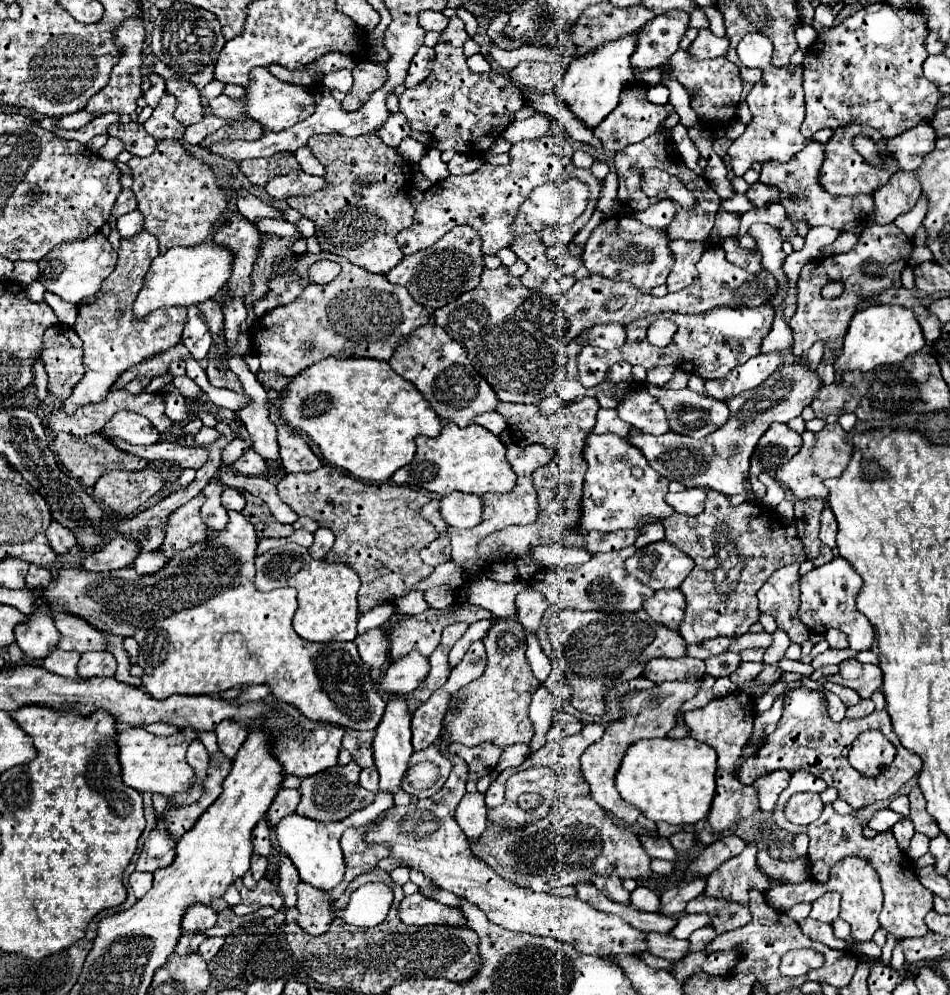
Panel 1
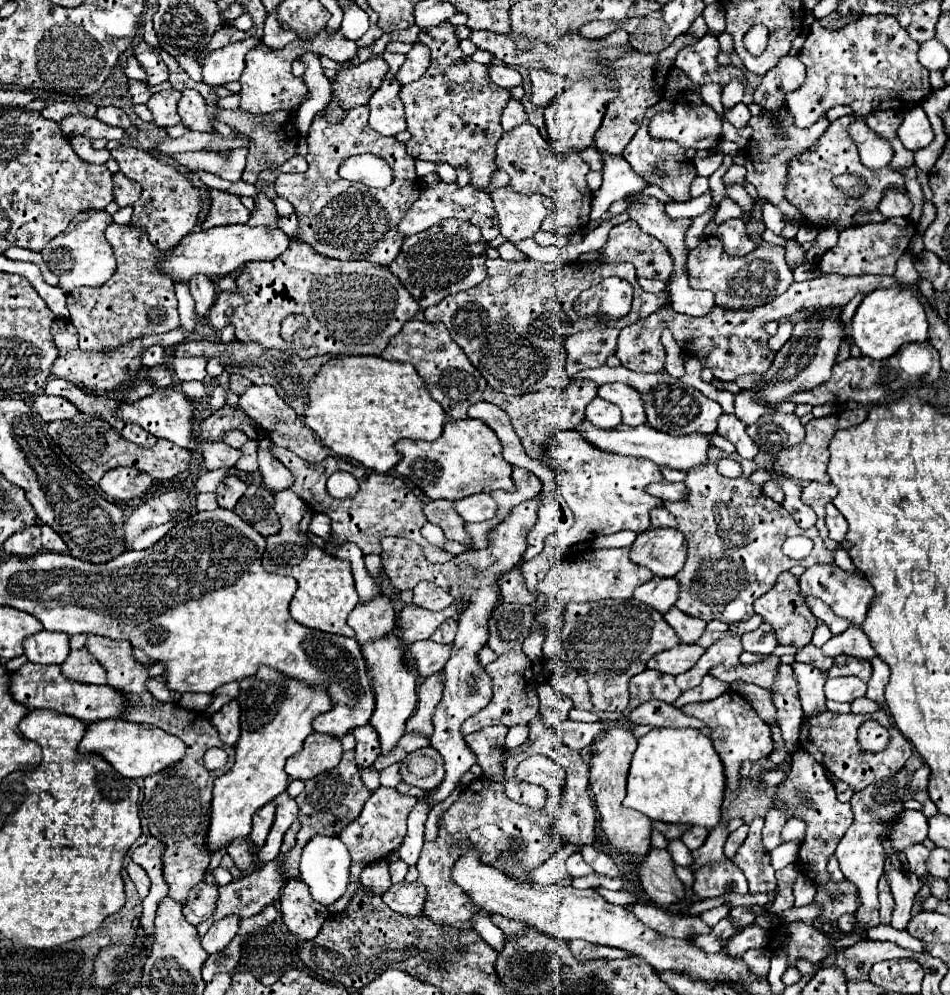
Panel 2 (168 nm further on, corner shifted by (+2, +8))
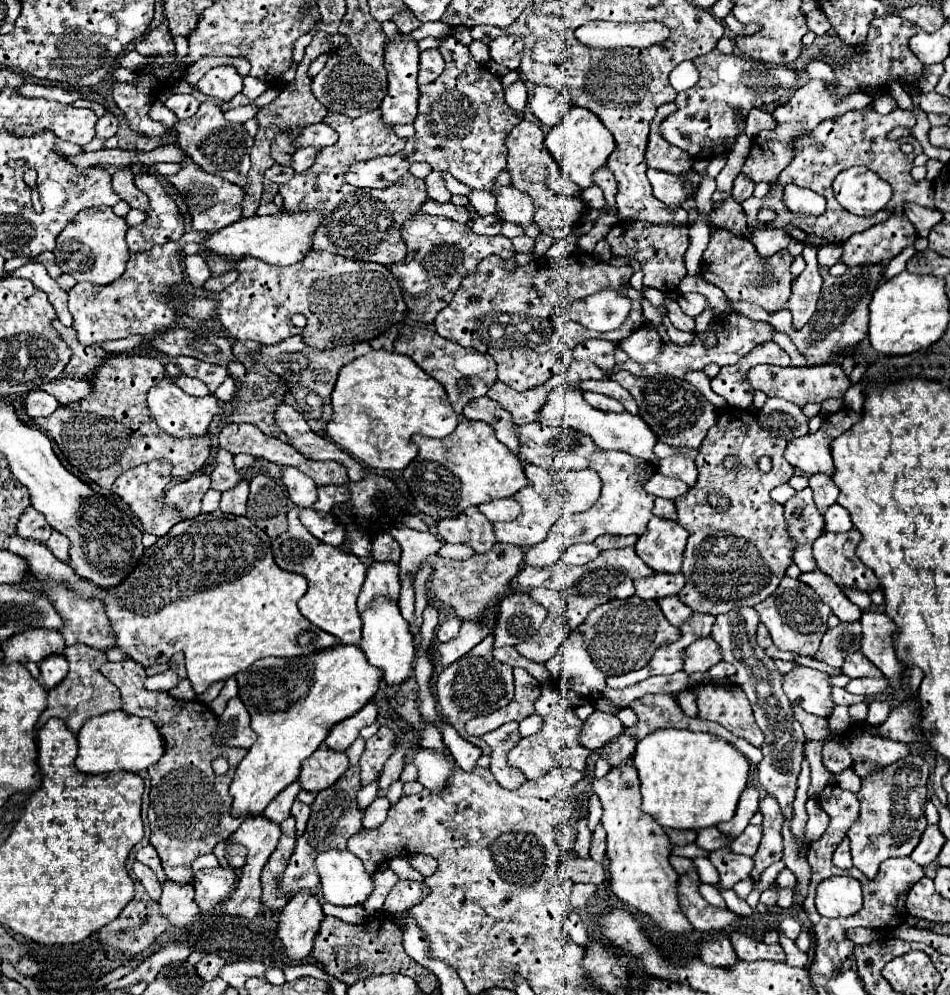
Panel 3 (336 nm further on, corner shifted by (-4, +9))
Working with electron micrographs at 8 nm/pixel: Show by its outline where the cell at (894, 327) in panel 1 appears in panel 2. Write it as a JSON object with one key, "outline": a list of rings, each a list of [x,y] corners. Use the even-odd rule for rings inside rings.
{"outline":[[[905,253],[897,261],[893,277],[895,277],[897,285],[871,291],[863,299],[863,303],[859,305],[855,317],[851,319],[853,341],[863,351],[863,355],[871,357],[871,359],[889,359],[905,343],[927,341],[929,321],[927,321],[927,315],[925,315],[925,307],[919,301],[919,295],[915,293],[915,287],[919,283],[919,274],[915,271],[909,253]]]}

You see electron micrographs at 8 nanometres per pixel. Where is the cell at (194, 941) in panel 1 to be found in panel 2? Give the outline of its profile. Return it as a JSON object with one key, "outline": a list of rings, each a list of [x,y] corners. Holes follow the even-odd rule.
{"outline":[[[199,883],[199,887],[191,889],[191,895],[187,897],[187,903],[183,907],[183,915],[191,925],[199,925],[205,919],[209,919],[215,911],[215,903],[219,897],[219,885],[215,883]]]}

